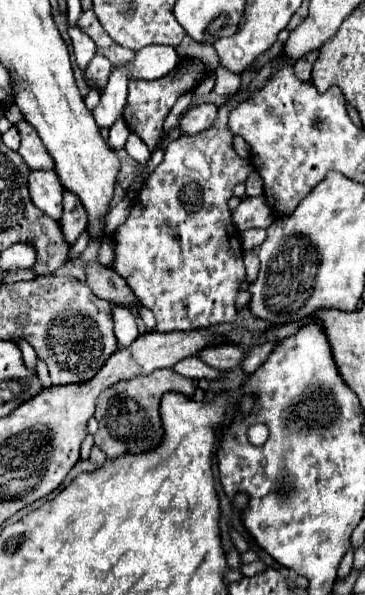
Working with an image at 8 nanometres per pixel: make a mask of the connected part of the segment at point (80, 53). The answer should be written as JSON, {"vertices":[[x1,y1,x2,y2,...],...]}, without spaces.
{"vertices":[[77,26,69,28,69,36,71,36,71,42,73,42,73,52,75,52,77,66,81,68,81,72,85,72,91,58,95,56,95,42,85,32,81,32]]}

